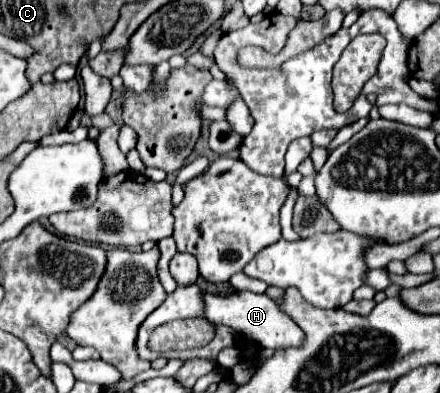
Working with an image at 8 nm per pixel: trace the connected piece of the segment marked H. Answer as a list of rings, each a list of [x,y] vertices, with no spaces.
[[[235,291],[235,295],[217,297],[211,293],[205,293],[205,317],[211,323],[221,323],[231,329],[235,329],[241,337],[249,339],[251,343],[257,343],[263,349],[283,349],[283,347],[299,347],[303,343],[303,331],[283,315],[279,305],[269,299],[265,293],[257,295],[251,291]]]

